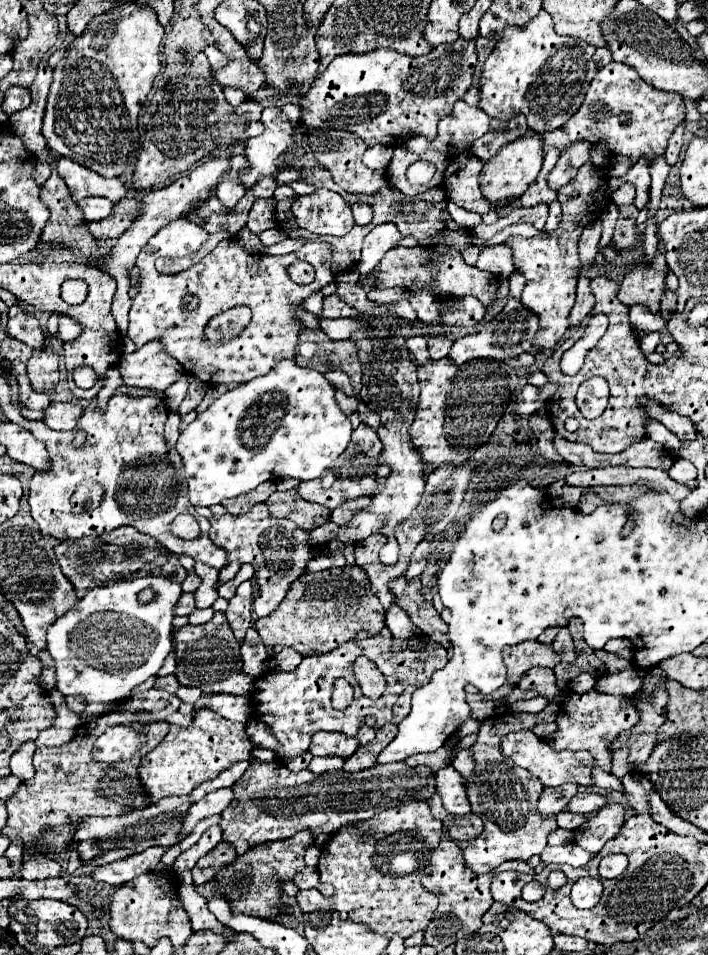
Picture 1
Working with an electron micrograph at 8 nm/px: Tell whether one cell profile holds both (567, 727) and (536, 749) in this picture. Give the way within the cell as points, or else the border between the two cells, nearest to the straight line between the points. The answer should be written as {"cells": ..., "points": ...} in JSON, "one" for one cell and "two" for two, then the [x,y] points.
{"cells":"two","points":[[545,740],[554,750],[557,751],[568,749],[574,752],[589,752],[592,755],[592,758],[595,760],[596,767]]}

